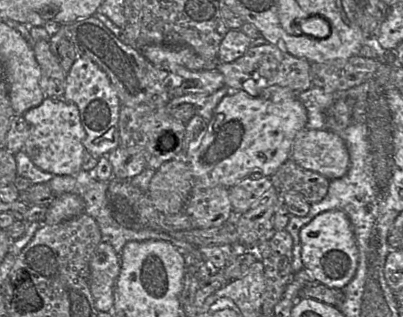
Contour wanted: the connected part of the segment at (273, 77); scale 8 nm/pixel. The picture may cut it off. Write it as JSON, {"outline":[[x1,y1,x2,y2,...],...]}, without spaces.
{"outline":[[266,43,251,46,239,58,230,63,217,63,217,70,224,76,224,84,229,88,244,90,243,84,246,80,252,79,257,82,257,95,263,88,278,85,301,93,309,89,312,85,310,79,310,62,303,58,295,57,276,45]]}

